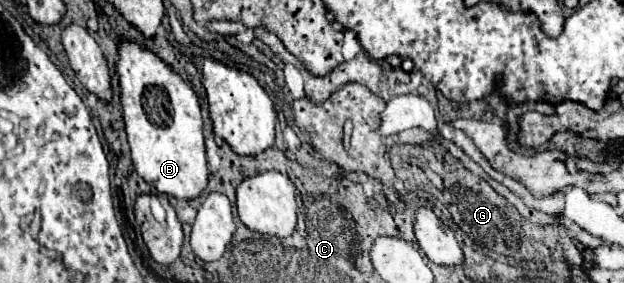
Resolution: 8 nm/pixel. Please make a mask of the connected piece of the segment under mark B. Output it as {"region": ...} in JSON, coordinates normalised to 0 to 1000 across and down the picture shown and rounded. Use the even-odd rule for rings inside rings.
{"region":[[[205,138],[192,145],[186,258],[192,286],[196,413],[218,611],[256,682],[285,703],[317,696],[333,647],[333,583],[321,364],[311,314],[250,187]]]}

